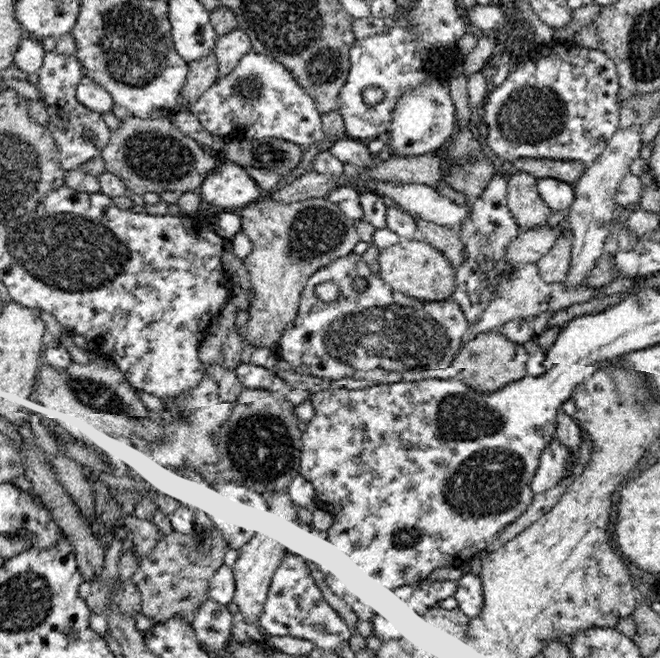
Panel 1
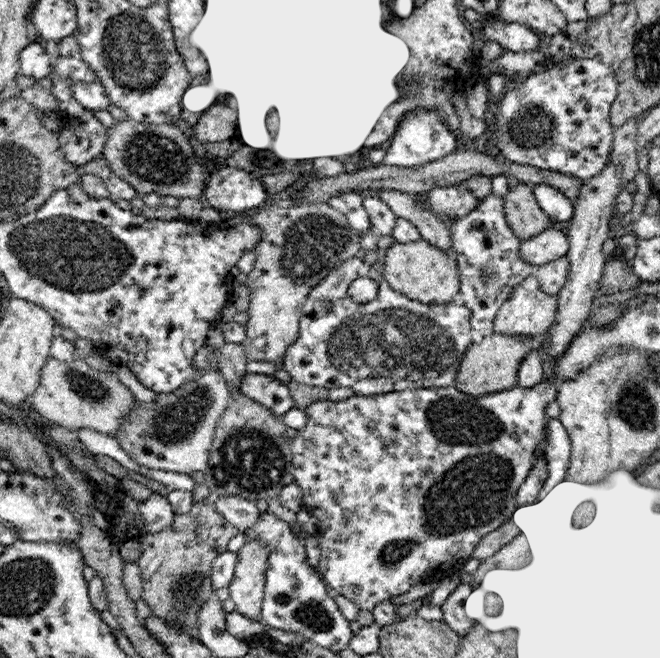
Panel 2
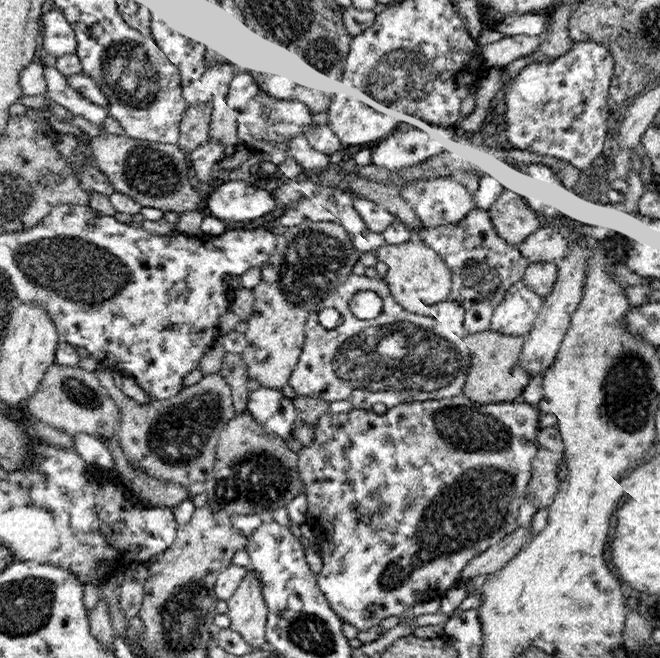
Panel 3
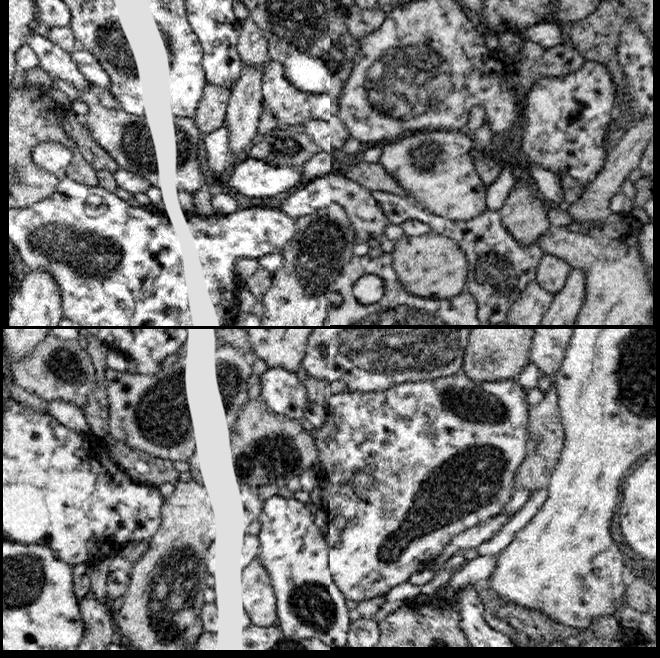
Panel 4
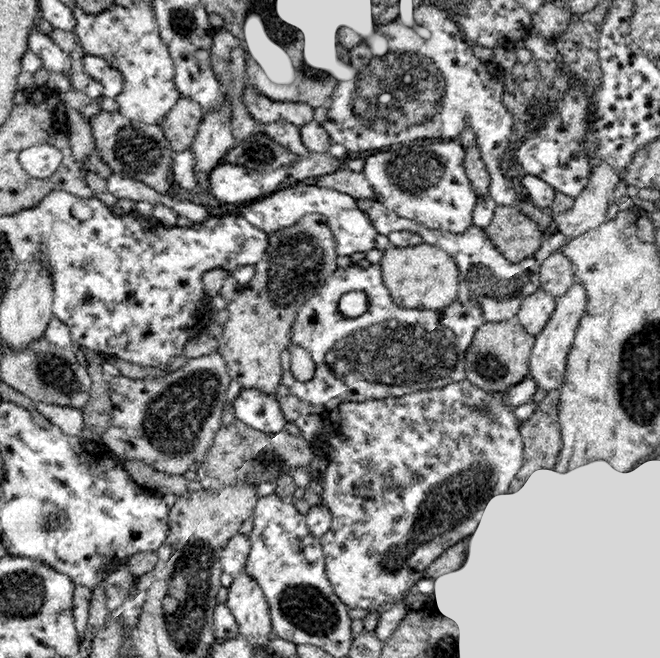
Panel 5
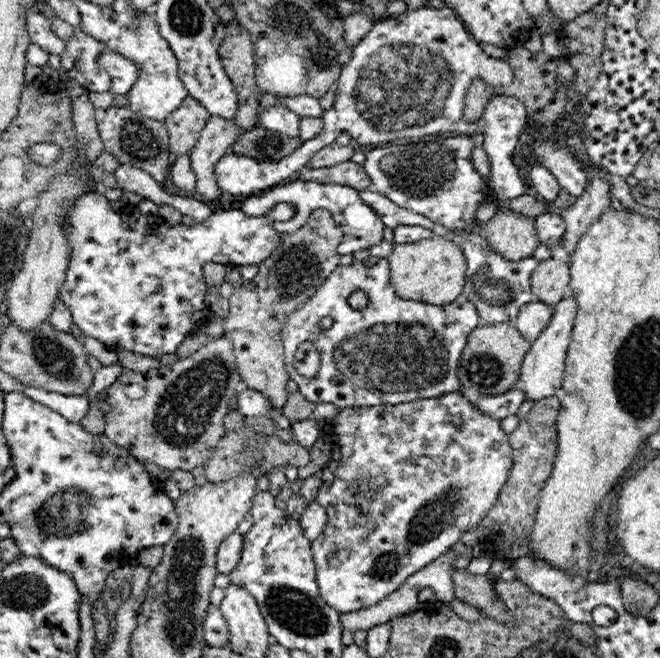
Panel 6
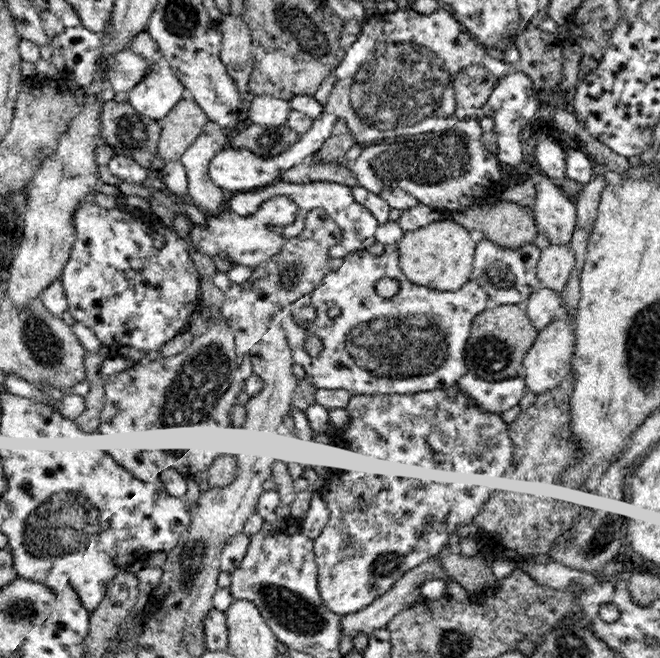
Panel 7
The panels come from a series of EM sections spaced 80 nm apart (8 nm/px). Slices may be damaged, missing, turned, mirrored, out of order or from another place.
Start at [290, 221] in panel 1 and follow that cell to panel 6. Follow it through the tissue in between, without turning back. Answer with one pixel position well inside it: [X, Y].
[306, 259]

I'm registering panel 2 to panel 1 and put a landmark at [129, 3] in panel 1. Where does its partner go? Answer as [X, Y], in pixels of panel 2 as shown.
[131, 11]

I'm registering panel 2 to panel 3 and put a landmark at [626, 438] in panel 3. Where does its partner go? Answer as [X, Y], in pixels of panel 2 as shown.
[636, 439]

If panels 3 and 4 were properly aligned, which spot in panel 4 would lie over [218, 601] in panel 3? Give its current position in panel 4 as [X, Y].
[206, 577]

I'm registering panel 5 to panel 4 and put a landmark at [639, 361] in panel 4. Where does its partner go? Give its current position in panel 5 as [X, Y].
[640, 369]

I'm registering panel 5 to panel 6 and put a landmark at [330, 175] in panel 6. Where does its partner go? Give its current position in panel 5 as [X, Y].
[324, 180]

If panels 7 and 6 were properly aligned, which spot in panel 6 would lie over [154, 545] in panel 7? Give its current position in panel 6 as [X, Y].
[149, 542]

